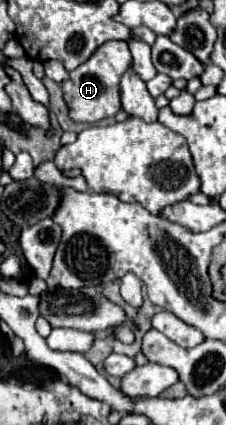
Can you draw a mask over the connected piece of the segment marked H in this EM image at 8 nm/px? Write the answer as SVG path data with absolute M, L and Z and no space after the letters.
M108 41L104 43L86 63L70 71L70 77L62 83L64 99L70 109L70 117L74 121L82 123L96 123L106 117L114 117L120 111L120 97L118 97L118 85L126 69L130 67L130 51L128 43L124 41Z

